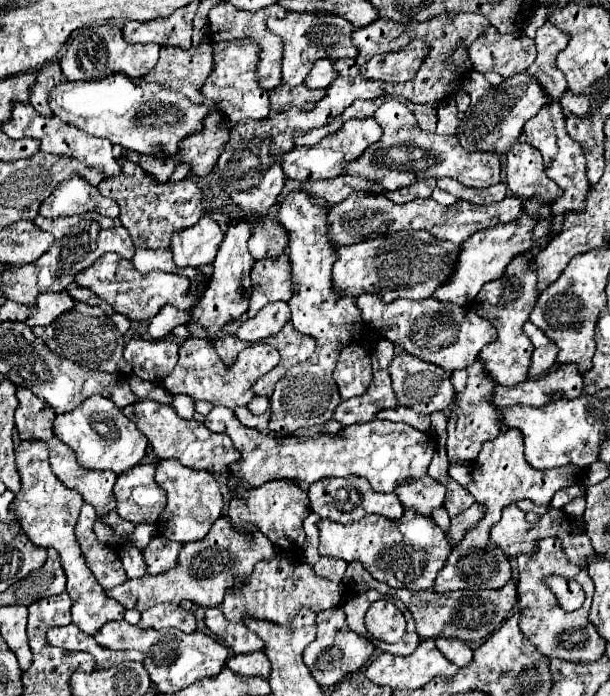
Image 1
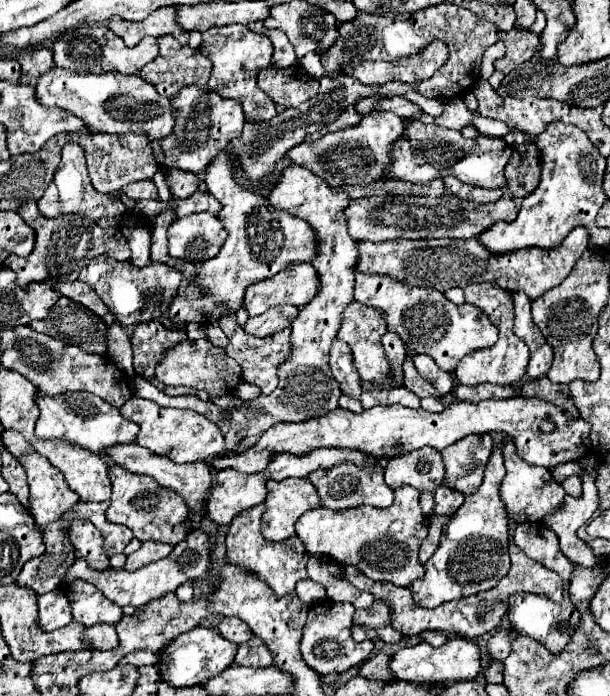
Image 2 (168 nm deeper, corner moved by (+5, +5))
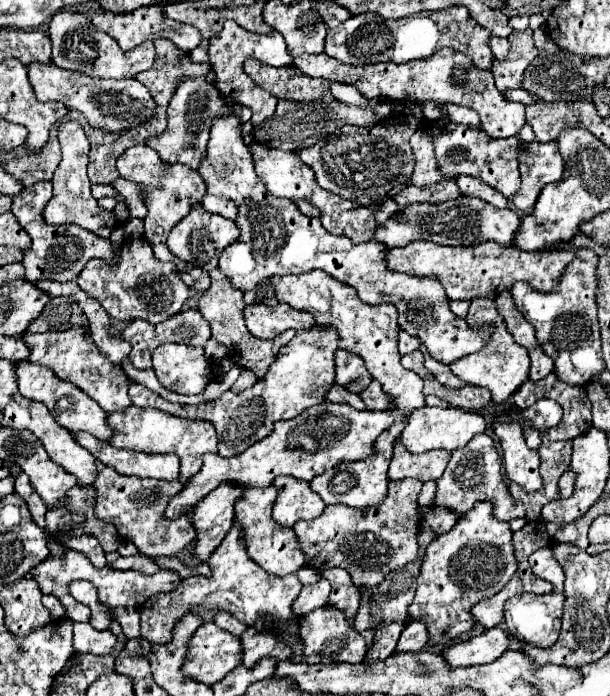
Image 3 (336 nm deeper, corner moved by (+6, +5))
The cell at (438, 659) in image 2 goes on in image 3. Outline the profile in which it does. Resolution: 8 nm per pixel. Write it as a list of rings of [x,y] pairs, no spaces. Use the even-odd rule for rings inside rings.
[[[502,628],[486,630],[480,636],[470,638],[468,642],[454,644],[444,650],[444,658],[450,666],[474,666],[474,664],[488,664],[498,660],[508,650],[510,638]]]

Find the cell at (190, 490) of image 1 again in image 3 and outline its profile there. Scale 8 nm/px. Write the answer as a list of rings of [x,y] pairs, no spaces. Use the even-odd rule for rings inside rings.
[[[86,432],[74,434],[74,440],[84,446],[96,460],[104,466],[122,472],[124,476],[138,476],[138,478],[158,478],[158,480],[176,480],[180,470],[178,456],[156,456],[146,452],[132,452],[122,448],[112,448],[104,440],[96,440]]]

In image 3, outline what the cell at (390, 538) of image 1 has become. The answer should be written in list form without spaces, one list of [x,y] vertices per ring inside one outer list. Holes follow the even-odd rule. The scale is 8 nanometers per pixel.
[[[390,480],[388,496],[378,506],[358,510],[344,504],[332,504],[314,520],[298,520],[292,528],[306,554],[304,566],[314,570],[344,568],[356,588],[372,588],[380,584],[388,572],[414,562],[418,556],[416,532],[420,528],[420,514],[416,498],[420,488],[420,480]]]

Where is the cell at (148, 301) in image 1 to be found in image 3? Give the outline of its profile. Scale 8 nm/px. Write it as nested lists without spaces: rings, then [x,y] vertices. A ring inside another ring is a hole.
[[[126,238],[116,264],[108,264],[98,258],[90,260],[76,282],[88,296],[94,296],[94,300],[100,302],[108,316],[124,322],[134,318],[142,318],[152,324],[164,322],[180,312],[188,298],[188,286],[182,282],[178,268],[172,262],[156,260],[148,240],[138,238]]]

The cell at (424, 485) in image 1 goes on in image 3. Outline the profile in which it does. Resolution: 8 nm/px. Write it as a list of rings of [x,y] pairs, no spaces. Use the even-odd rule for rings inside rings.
[[[394,440],[394,456],[390,462],[388,476],[390,480],[402,480],[402,478],[416,478],[422,482],[438,480],[446,470],[448,460],[450,452],[434,450],[424,454],[412,454],[404,448],[404,444],[400,444],[400,440]]]

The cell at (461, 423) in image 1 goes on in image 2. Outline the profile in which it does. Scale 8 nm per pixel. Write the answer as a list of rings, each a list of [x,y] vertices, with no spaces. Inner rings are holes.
[[[471,434],[441,450],[447,470],[443,482],[463,494],[475,492],[481,486],[491,448],[493,440],[489,434]]]

